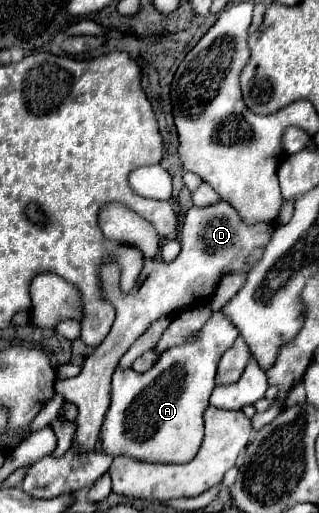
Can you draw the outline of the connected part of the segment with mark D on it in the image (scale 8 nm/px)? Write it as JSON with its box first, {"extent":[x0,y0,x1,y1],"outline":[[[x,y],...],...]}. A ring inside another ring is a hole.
{"extent":[56,201,276,453],"outline":[[[218,201],[208,207],[190,207],[182,229],[180,229],[180,245],[182,251],[172,263],[154,261],[144,257],[142,273],[138,275],[136,285],[128,295],[122,295],[116,307],[116,319],[108,337],[94,349],[94,353],[84,361],[82,371],[78,377],[72,379],[58,379],[56,393],[60,393],[66,401],[78,407],[76,415],[76,433],[72,445],[78,447],[78,453],[90,453],[96,449],[100,427],[104,415],[110,407],[110,379],[120,361],[120,357],[132,347],[132,343],[142,337],[148,327],[160,319],[170,317],[178,311],[196,307],[196,301],[210,301],[216,293],[218,281],[224,275],[244,273],[248,265],[248,257],[254,249],[266,247],[270,235],[276,231],[276,223],[254,223],[248,225],[234,207],[226,201]]]}

